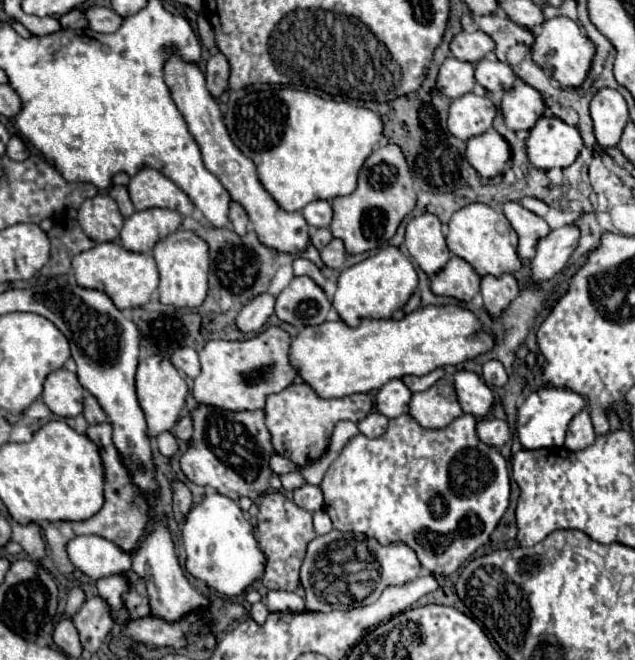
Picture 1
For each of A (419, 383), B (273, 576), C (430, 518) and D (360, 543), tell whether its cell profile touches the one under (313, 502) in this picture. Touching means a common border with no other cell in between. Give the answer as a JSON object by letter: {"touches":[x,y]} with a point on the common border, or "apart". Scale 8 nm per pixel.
{"A":"apart","B":{"touches":[299,505]},"C":{"touches":[322,496]},"D":"apart"}

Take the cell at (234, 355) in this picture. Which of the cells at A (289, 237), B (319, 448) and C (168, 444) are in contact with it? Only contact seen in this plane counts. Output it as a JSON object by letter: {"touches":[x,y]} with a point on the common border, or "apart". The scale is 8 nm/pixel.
{"A":"apart","B":{"touches":[279,391]},"C":"apart"}

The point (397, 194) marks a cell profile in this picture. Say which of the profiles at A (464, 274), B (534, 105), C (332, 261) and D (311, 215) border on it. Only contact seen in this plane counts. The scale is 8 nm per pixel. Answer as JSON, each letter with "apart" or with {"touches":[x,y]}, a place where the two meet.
{"A":"apart","B":"apart","C":{"touches":[343,244]},"D":{"touches":[332,213]}}

